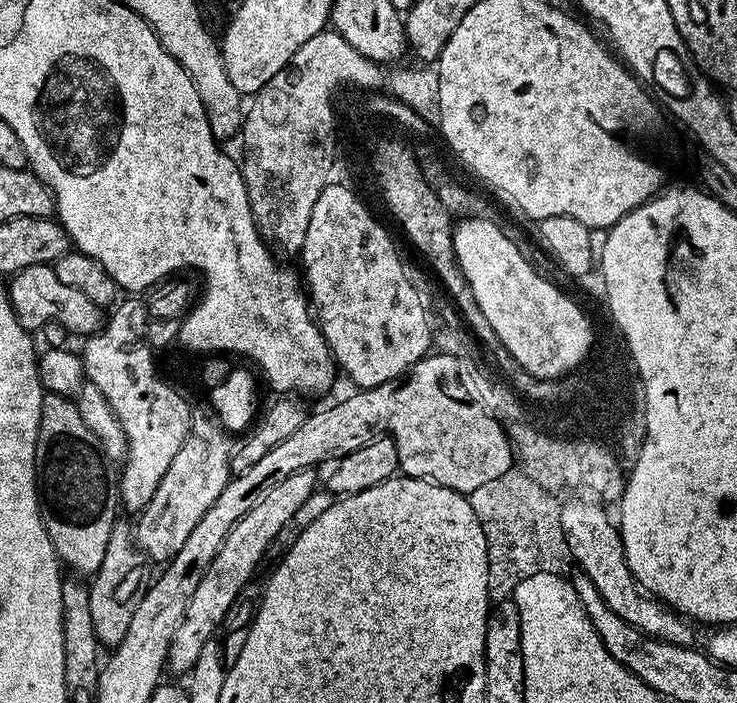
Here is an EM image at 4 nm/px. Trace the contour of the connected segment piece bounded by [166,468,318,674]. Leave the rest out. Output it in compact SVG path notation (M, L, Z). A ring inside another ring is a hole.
M307 468L290 474L290 478L282 478L282 482L270 486L264 497L237 522L230 534L226 534L218 554L214 554L214 562L210 562L206 574L202 574L202 582L198 582L194 594L190 594L190 602L178 630L174 630L166 665L169 673L191 673L202 654L202 646L206 646L206 642L217 635L216 630L218 632L239 592L247 584L253 583L252 574L256 567L261 566L264 554L277 537L278 530L285 526L298 506L318 488L316 474L313 469Z

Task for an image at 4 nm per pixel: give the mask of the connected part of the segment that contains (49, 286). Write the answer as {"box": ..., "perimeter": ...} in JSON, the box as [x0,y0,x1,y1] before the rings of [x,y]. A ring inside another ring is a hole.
{"box":[10,264,102,338],"perimeter":[[[35,264],[29,268],[20,269],[11,277],[10,295],[18,322],[26,329],[43,329],[45,323],[53,320],[61,323],[70,334],[76,335],[77,332],[80,338],[87,338],[99,332],[102,327],[101,308],[94,302],[90,302],[90,298],[86,298],[86,294],[65,286],[49,265]]]}

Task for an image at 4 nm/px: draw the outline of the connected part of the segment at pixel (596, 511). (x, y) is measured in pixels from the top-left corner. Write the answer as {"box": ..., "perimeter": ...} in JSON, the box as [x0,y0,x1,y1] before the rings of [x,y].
{"box":[560,499,697,648],"perimeter":[[[565,499],[560,506],[560,521],[566,538],[568,555],[574,561],[575,567],[584,572],[586,578],[590,578],[590,582],[594,582],[594,590],[598,590],[598,594],[602,594],[606,606],[610,606],[610,610],[614,610],[614,614],[618,614],[618,618],[630,622],[630,626],[634,626],[639,632],[645,632],[646,635],[652,636],[656,640],[661,640],[667,644],[686,646],[687,648],[693,647],[697,643],[695,632],[697,629],[680,613],[672,611],[667,604],[661,604],[651,592],[643,591],[637,584],[634,574],[626,562],[626,550],[620,537],[620,529],[614,523],[613,517],[612,520],[608,517],[607,510],[609,509],[595,499],[584,499],[588,500],[567,501]]]}

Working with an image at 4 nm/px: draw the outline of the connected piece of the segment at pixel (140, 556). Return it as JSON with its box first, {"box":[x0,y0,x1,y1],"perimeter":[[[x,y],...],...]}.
{"box":[88,522,150,649],"perimeter":[[[117,522],[114,530],[110,530],[110,542],[106,542],[102,566],[98,566],[88,584],[90,614],[94,617],[94,630],[101,645],[114,649],[122,642],[122,638],[126,638],[134,610],[138,610],[138,602],[142,602],[142,594],[150,583],[148,567],[150,561],[136,545],[133,529],[129,525],[127,528],[124,522]]]}

